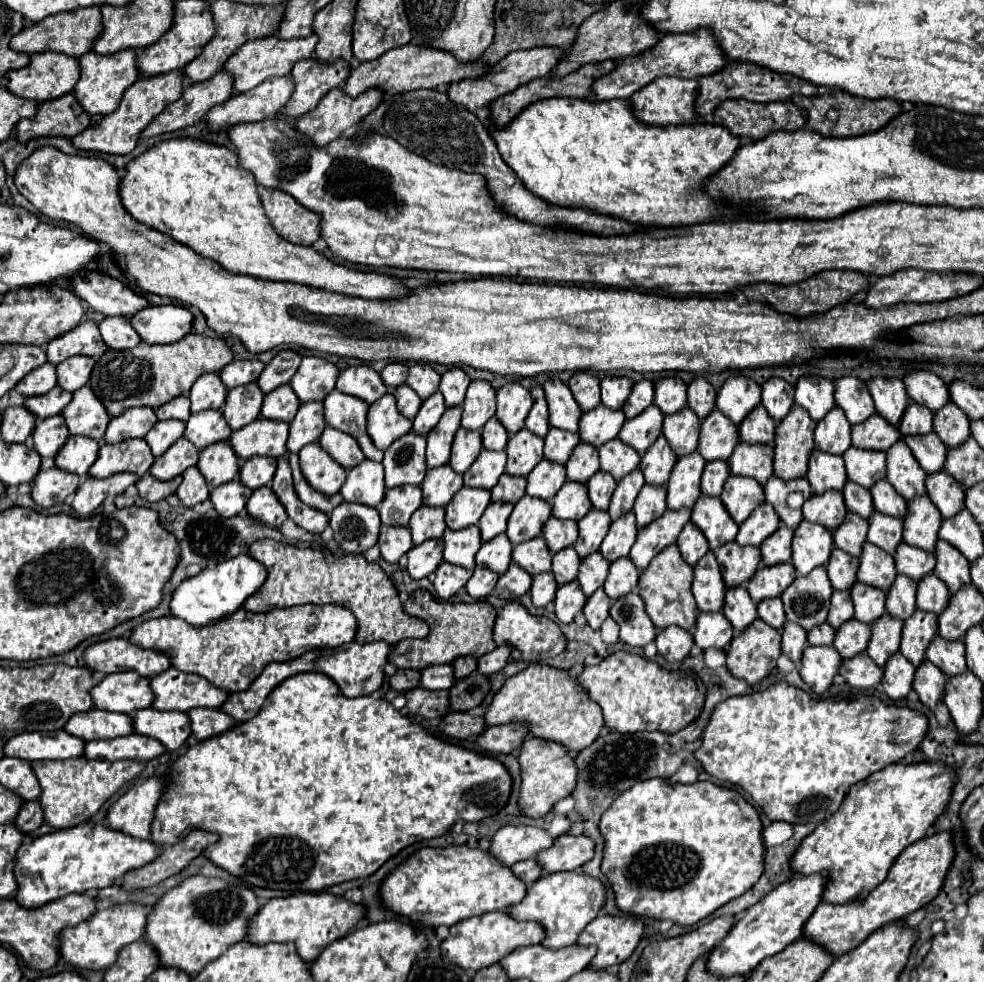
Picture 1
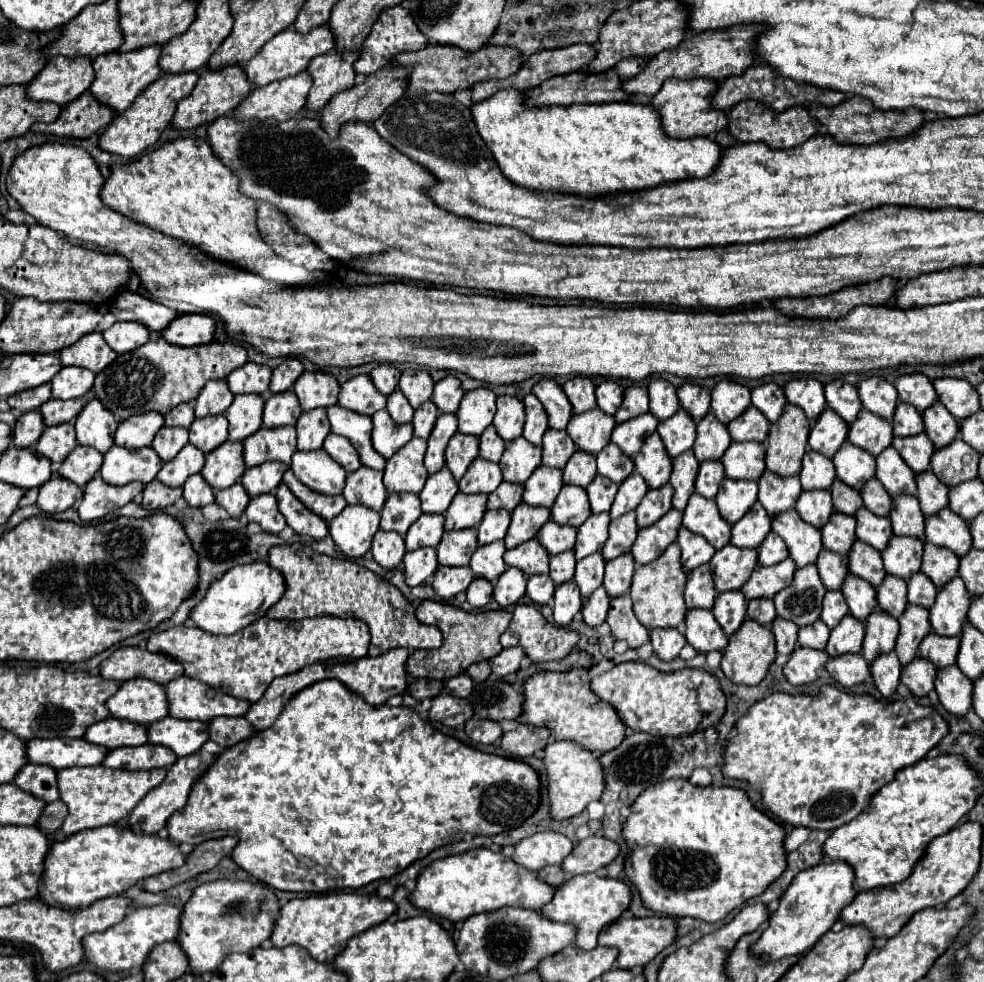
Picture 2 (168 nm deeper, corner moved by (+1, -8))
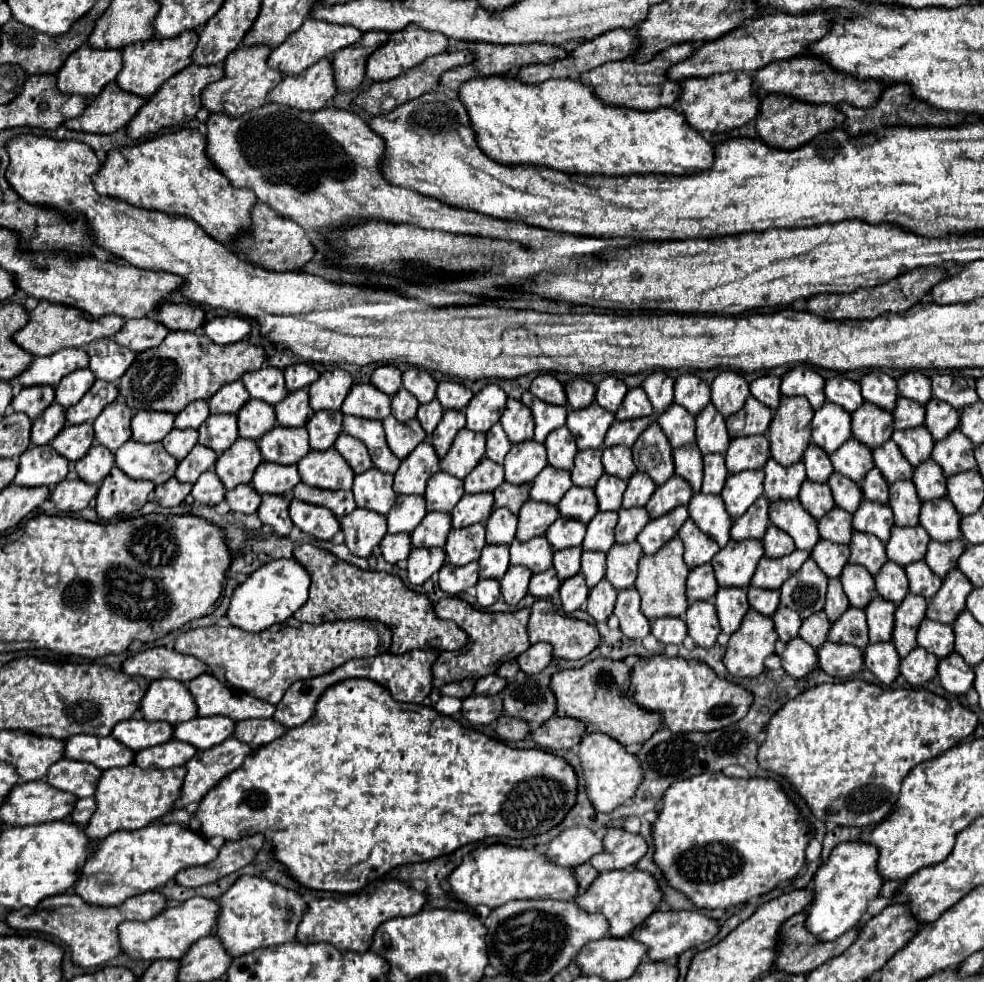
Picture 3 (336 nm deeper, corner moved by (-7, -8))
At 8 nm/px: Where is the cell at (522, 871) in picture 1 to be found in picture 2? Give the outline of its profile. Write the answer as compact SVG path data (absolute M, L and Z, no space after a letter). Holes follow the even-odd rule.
M549 865L549 867L543 867L541 871L537 871L537 877L545 883L551 883L551 887L559 887L567 877L565 873L561 871L559 865Z

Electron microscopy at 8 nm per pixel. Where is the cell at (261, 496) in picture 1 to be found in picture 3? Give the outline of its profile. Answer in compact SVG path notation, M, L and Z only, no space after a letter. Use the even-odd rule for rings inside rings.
M263 495L261 507L259 507L259 519L273 527L273 533L279 537L289 535L293 521L289 519L289 499L281 495Z

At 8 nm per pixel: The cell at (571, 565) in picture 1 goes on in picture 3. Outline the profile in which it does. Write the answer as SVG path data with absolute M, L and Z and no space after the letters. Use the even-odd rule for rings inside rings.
M571 547L565 551L555 551L553 555L553 567L561 581L569 579L571 575L579 573L579 559L581 559L581 547Z

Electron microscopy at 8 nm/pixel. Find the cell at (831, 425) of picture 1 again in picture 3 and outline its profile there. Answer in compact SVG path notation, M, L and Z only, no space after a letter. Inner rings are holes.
M825 401L821 409L815 411L811 421L813 427L813 443L817 443L823 451L833 453L851 437L851 417L843 407Z

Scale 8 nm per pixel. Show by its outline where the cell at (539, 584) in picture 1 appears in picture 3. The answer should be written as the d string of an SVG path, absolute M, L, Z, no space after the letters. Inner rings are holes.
M549 569L549 571L537 573L531 577L529 593L537 599L549 599L559 589L559 585L561 585L561 581L559 581L557 573L553 569Z

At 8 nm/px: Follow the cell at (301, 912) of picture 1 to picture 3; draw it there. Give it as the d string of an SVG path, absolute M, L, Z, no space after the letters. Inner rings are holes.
M385 881L377 889L365 889L349 894L349 897L329 897L315 899L309 903L309 909L303 915L303 921L297 929L297 939L301 943L331 943L341 951L367 951L371 947L373 935L377 927L399 915L419 913L427 903L427 895L423 891L411 889L403 881Z

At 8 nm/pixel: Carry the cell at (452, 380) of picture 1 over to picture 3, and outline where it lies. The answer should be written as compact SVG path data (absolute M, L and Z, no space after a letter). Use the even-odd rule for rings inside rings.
M445 381L445 383L439 383L439 387L437 387L437 399L439 399L441 407L465 409L467 403L471 401L471 397L473 397L471 389L467 389L467 387L461 385L461 383Z

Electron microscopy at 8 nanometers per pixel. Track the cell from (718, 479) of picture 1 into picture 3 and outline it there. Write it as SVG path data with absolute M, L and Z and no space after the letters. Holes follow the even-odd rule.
M719 453L713 455L703 455L703 487L701 493L711 493L711 495L719 495L725 479L729 475L727 467L725 467L725 459Z

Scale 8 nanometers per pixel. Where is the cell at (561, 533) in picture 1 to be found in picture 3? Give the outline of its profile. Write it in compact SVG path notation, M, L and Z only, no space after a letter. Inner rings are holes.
M559 517L545 533L553 549L567 549L567 547L579 547L583 543L587 525L577 519L565 519Z

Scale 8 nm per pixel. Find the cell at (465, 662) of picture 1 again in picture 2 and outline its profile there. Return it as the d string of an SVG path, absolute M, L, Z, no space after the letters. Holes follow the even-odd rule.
M483 661L483 663L477 663L477 665L469 667L469 669L467 669L467 675L469 675L475 683L485 681L485 679L491 675L491 665L489 665L489 661Z

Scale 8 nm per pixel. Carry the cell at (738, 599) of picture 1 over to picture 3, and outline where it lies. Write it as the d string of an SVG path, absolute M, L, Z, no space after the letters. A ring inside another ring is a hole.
M729 587L729 589L719 589L715 595L715 609L719 615L719 625L721 631L731 635L739 629L741 619L749 611L747 603L747 591L741 587Z

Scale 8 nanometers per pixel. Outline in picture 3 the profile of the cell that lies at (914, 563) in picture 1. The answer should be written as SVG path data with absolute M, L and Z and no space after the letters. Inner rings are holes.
M893 525L891 539L885 545L887 557L901 567L905 567L907 563L921 561L925 557L929 541L931 539L929 539L927 531L921 529L919 525L917 527L897 527L897 525Z

